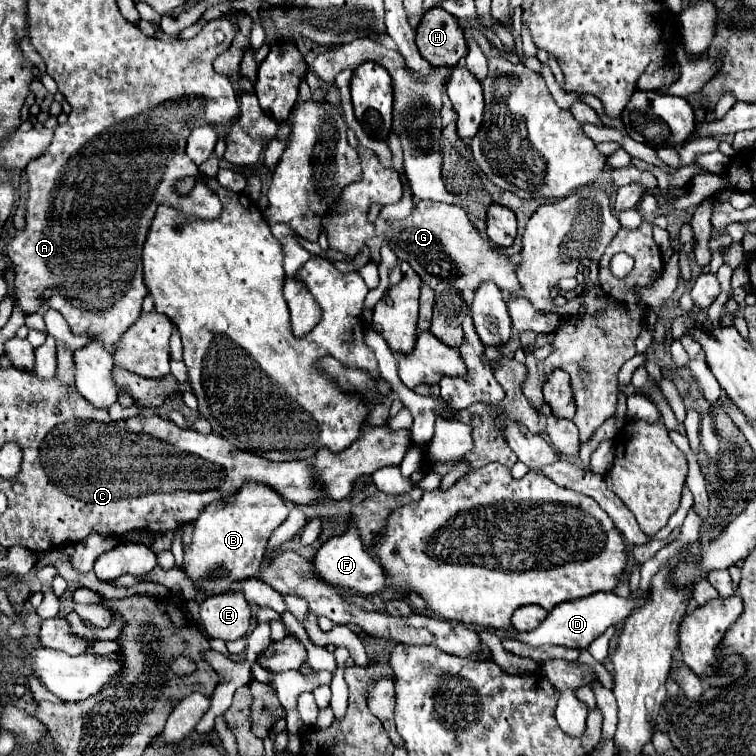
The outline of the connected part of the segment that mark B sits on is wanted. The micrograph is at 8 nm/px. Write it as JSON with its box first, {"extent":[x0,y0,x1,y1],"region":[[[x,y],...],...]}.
{"extent":[183,481,289,593],"region":[[[249,481],[237,495],[221,501],[213,501],[201,517],[195,521],[193,545],[185,555],[183,569],[195,585],[219,593],[227,591],[233,581],[241,581],[257,575],[257,567],[263,563],[263,553],[271,533],[287,519],[289,503],[269,485]]]}

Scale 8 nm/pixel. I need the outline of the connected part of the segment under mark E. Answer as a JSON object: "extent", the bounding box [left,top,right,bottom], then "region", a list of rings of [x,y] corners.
{"extent":[199,593,251,643],"region":[[[241,593],[215,595],[201,603],[199,617],[211,639],[221,639],[229,643],[241,639],[247,633],[251,607]]]}

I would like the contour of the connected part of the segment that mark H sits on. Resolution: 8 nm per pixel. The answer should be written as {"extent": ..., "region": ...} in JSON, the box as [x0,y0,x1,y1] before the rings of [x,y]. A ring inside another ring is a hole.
{"extent":[417,9,467,67],"region":[[[429,9],[417,25],[419,53],[433,65],[455,67],[467,55],[467,41],[457,19],[443,9]]]}

